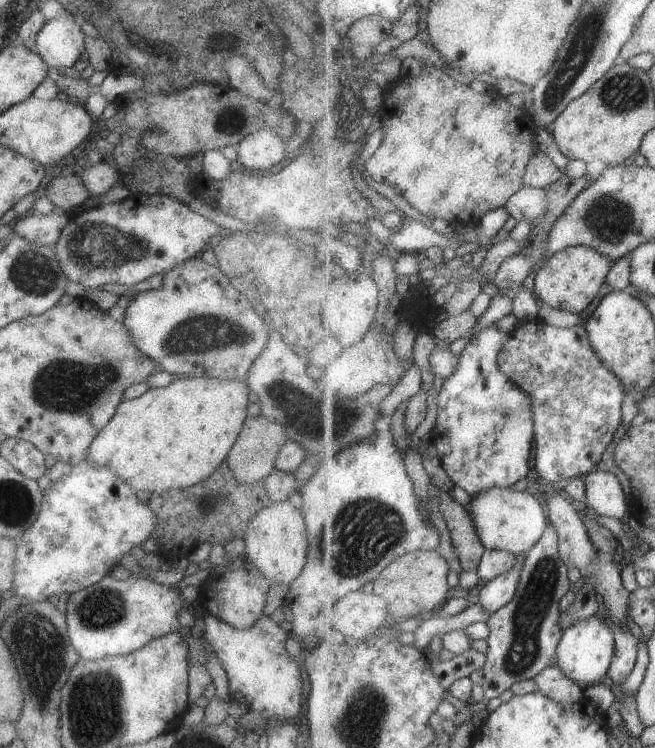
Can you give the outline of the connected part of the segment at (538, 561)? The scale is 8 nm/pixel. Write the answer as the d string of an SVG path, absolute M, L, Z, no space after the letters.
M551 524L526 560L516 599L488 620L490 648L484 666L486 678L482 685L486 703L502 696L514 684L536 678L542 670L558 662L558 646L562 642L563 633L561 601L572 590L568 568L560 554L558 530Z

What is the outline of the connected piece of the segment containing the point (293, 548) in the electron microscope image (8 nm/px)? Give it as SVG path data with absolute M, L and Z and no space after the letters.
M296 498L289 501L271 503L260 510L249 523L243 536L244 556L260 570L271 585L291 584L300 576L307 562L307 528Z

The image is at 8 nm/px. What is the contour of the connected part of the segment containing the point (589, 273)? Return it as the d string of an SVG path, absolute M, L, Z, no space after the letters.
M577 245L549 256L537 275L539 296L555 308L582 314L598 298L602 286L607 284L615 263L600 250L587 245Z

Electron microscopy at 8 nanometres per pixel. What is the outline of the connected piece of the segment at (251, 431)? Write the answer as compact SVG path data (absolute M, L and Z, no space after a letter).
M262 415L257 418L247 418L234 447L225 460L232 470L232 476L234 476L236 484L251 484L254 486L255 482L268 477L275 470L276 456L286 442L284 426L268 422Z

